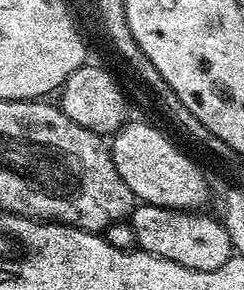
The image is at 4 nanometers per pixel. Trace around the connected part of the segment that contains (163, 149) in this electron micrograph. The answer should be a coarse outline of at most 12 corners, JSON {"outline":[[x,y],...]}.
{"outline":[[149,121],[109,140],[135,200],[178,211],[209,197],[203,168]]}

